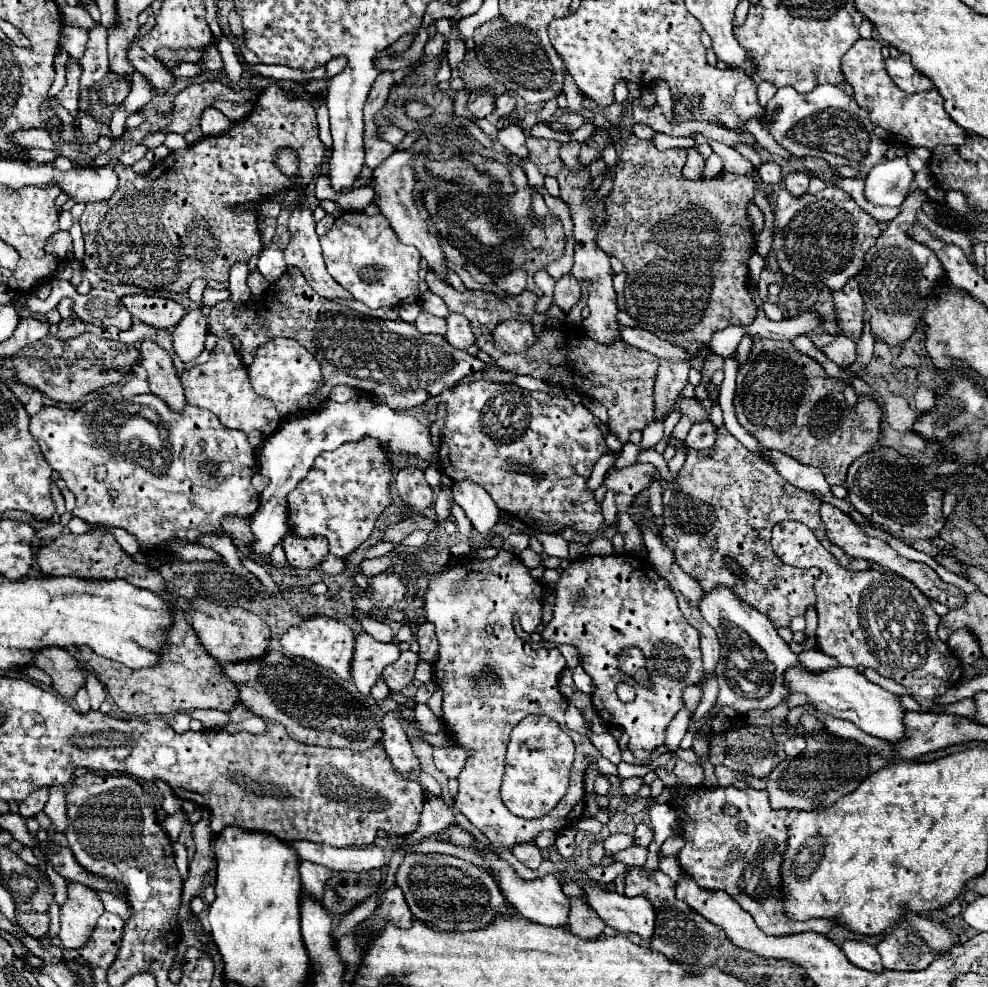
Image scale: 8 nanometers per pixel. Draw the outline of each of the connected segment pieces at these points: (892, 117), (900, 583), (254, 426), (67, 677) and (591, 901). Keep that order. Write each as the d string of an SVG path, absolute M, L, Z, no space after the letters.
M860 39L852 49L842 57L842 71L846 81L854 87L856 103L868 111L874 125L874 135L886 143L902 143L908 147L928 147L936 145L962 145L966 131L956 125L950 115L944 111L944 99L936 89L908 95L902 89L894 87L890 77L884 73L884 57L880 53L882 43L876 39Z
M780 521L772 529L772 549L774 553L790 565L798 567L818 567L822 575L818 577L814 591L816 591L816 611L818 611L818 647L822 653L834 657L842 665L864 665L880 671L884 677L894 679L902 687L908 689L912 699L922 709L932 709L936 705L936 699L946 693L952 679L962 677L962 665L956 657L952 657L952 651L946 643L942 643L936 635L940 615L930 607L930 601L926 595L918 591L914 583L900 577L892 571L848 571L844 569L832 553L828 553L822 543L816 539L810 527L806 527L800 521Z
M218 339L214 351L210 353L210 359L204 365L186 369L180 381L184 387L186 401L190 405L212 411L220 419L220 423L230 429L244 431L253 448L258 448L260 443L264 443L266 437L270 437L270 433L278 427L280 417L278 413L274 413L274 405L270 405L270 401L266 401L264 397L258 397L250 389L246 367L242 365L236 349L228 339Z
M44 647L34 653L34 665L50 675L56 693L66 699L72 699L76 689L84 685L84 675L76 663L78 661L60 647Z
M586 885L588 905L606 921L606 925L622 931L622 933L638 933L644 941L654 937L656 913L646 897L626 897L610 891L602 891L598 887Z

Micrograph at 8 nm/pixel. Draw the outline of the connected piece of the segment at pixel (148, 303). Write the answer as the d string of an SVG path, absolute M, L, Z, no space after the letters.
M126 295L122 299L126 309L132 317L138 321L156 327L156 329L170 329L178 325L178 321L186 315L184 307L176 301L162 299L162 297L150 297L150 295Z

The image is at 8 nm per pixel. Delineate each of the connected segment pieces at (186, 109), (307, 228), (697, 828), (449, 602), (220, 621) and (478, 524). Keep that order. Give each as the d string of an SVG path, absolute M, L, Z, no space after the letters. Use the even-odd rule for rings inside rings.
M204 81L200 85L190 85L180 91L172 107L172 123L168 131L186 135L194 127L200 127L200 113L212 105L214 99L220 101L238 101L238 103L256 103L260 89L232 89L220 81Z
M306 203L294 207L294 211L292 211L292 215L290 215L290 221L288 221L288 229L290 229L290 243L288 243L286 249L284 249L286 263L288 263L288 265L294 265L294 267L298 267L298 269L302 269L306 281L310 281L312 289L314 289L318 295L346 305L346 291L344 291L344 287L338 285L338 283L328 275L328 271L326 271L324 259L322 259L322 249L320 249L320 243L318 243L318 235L316 235L316 231L314 231L314 217L312 217L312 211L308 209Z
M664 767L656 769L656 775L664 781L664 785L676 787L672 797L672 807L676 809L682 835L686 845L678 853L678 861L686 873L694 877L694 881L710 891L726 891L740 903L744 911L748 911L756 925L768 935L790 935L802 931L814 933L830 933L840 923L832 919L806 919L794 921L784 911L784 895L782 895L782 857L786 851L788 841L788 827L786 817L788 811L780 809L774 811L768 803L766 791L736 789L736 787L698 787L690 789L674 777L674 773L666 771ZM726 805L738 807L738 815L732 817L724 813ZM746 821L746 829L740 831L738 823Z
M500 549L498 555L492 559L464 557L436 571L424 595L424 609L426 609L426 619L436 625L436 635L440 643L438 661L434 663L434 677L444 691L442 723L454 737L454 745L460 747L468 757L458 777L460 791L454 797L454 809L460 811L472 825L476 825L488 837L494 849L510 849L518 843L534 841L542 831L560 833L562 829L576 823L584 811L582 809L584 773L588 767L586 757L598 759L600 753L586 735L580 735L568 729L564 723L564 711L568 707L568 701L558 691L558 677L560 677L560 671L566 667L564 655L558 651L558 647L534 649L530 645L530 635L536 633L538 627L542 625L542 583L530 577L528 567L522 565L522 561L516 555L512 555L506 549ZM488 625L492 627L492 633L486 631ZM530 713L548 715L550 719L554 719L562 727L562 731L566 731L572 737L576 745L576 757L570 769L568 793L558 801L554 809L550 809L540 819L524 819L524 817L512 815L500 797L500 783L504 775L504 755L506 755L510 731Z
M194 597L194 599L190 599L188 617L190 617L190 625L196 631L202 647L220 663L222 661L240 661L246 657L258 657L258 653L266 653L266 649L268 649L268 641L270 641L268 625L258 615L254 615L242 607L214 605L202 597Z
M470 479L456 481L456 487L452 487L454 503L460 505L466 513L466 517L472 521L474 529L482 535L490 535L492 527L498 521L500 509L494 505L492 497L480 487L478 483Z

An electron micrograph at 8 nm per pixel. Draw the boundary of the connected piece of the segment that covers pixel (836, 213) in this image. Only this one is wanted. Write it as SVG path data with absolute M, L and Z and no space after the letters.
M828 185L816 195L792 197L786 189L778 193L774 211L774 251L784 275L802 283L842 289L842 285L862 269L864 253L880 235L878 221L862 211L854 199L836 185Z

